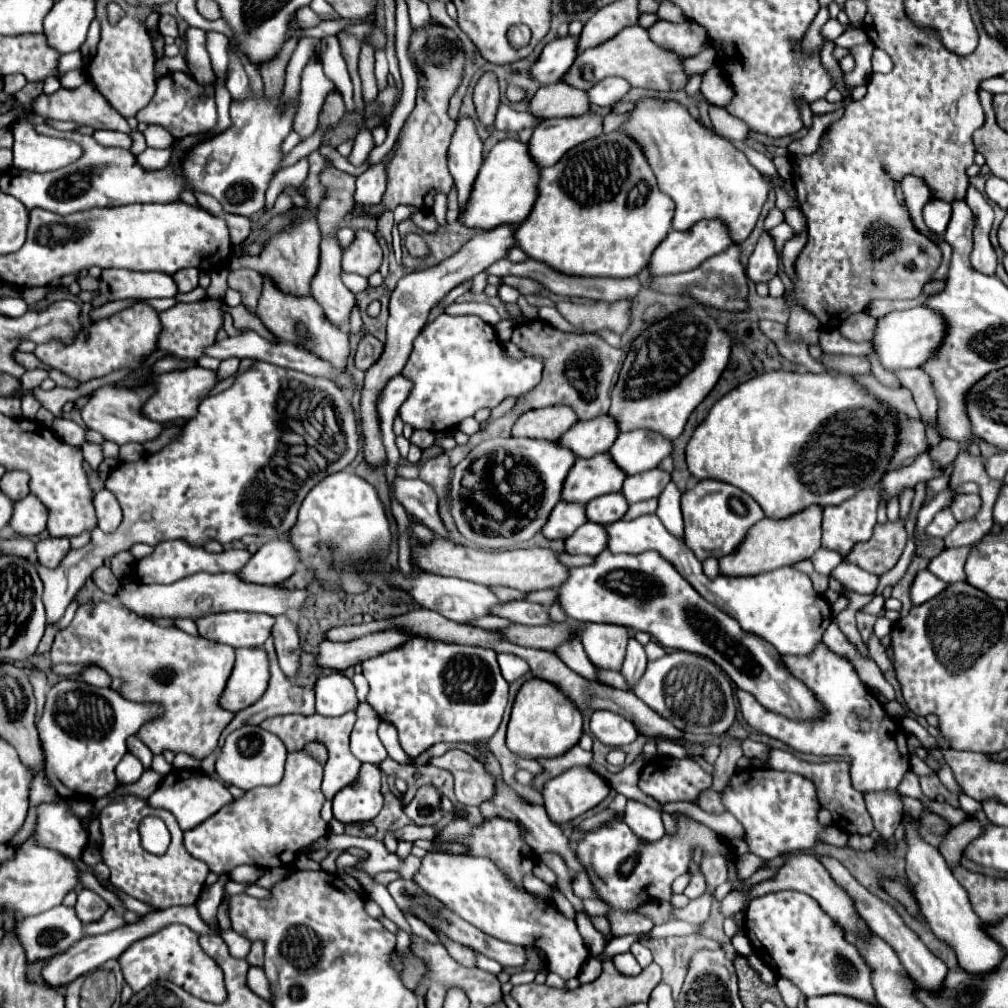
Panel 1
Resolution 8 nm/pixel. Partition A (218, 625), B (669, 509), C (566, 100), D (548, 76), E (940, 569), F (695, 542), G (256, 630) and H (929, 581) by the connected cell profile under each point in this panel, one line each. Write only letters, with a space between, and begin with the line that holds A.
A G
B
C
D
E
F
H

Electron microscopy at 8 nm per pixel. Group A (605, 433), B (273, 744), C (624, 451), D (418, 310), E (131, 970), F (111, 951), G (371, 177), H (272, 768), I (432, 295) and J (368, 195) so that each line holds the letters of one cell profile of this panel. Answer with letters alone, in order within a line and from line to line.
A
B H
C
D I
E
F
G J

